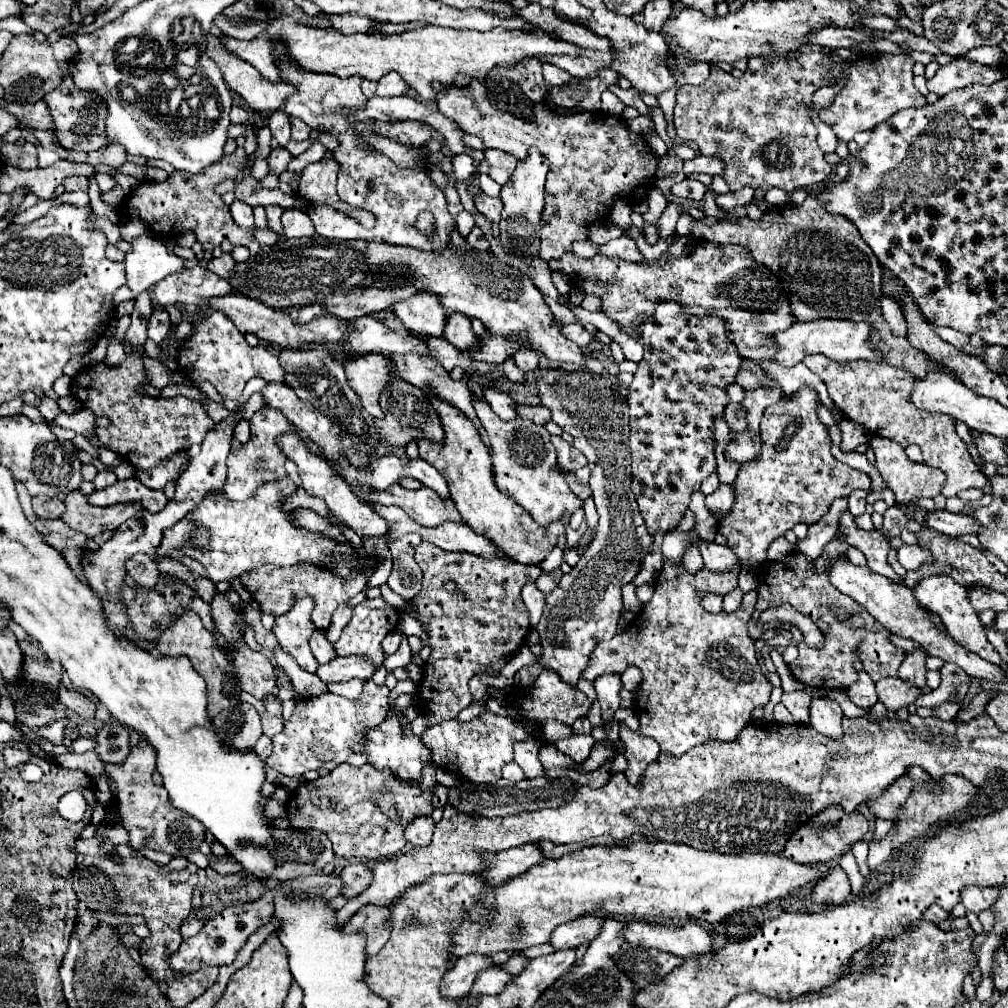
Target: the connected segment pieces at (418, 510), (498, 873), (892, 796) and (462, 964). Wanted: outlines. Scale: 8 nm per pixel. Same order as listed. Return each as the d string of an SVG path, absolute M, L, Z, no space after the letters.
M391 484L387 490L367 496L369 500L381 504L381 506L399 506L403 508L415 522L423 526L439 526L441 522L453 520L461 522L459 512L455 510L455 504L451 500L441 500L431 488L423 486L419 490L407 490L401 484Z
M525 844L519 848L497 852L497 854L485 852L483 860L485 860L487 868L479 876L485 878L485 882L491 882L491 886L499 886L503 880L507 880L511 876L525 874L531 866L543 862L545 856L539 850L539 846Z
M911 766L911 768L907 768L907 772L905 772L903 776L899 776L879 798L867 802L869 810L875 814L875 818L897 820L899 808L905 804L907 796L911 794L913 784L917 784L917 782L935 786L935 782L931 782L931 778L929 778L929 774L927 774L925 770L921 770L919 766Z
M469 954L469 956L457 958L455 966L445 972L445 976L439 984L443 998L447 998L447 1000L463 998L463 994L467 994L467 990L471 990L471 986L475 982L475 974L487 966L493 966L491 958L487 958L487 956Z

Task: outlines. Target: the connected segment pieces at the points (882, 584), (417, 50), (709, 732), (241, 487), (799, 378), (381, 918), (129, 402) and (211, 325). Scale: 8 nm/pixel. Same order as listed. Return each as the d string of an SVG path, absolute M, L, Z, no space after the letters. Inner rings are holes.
M835 562L831 568L829 568L829 580L831 584L841 590L843 594L851 596L855 602L859 602L861 606L867 608L867 612L877 620L881 622L883 626L887 626L887 630L891 630L893 634L899 634L899 636L905 636L905 638L911 638L915 642L921 644L921 648L931 654L931 656L939 656L941 660L945 662L955 662L957 666L961 666L963 670L971 677L983 678L983 680L991 680L991 682L1007 682L1005 678L1005 672L979 658L975 653L965 650L961 644L957 644L945 630L939 630L929 618L927 618L927 610L921 608L917 602L915 602L915 596L913 592L903 586L903 584L893 584L891 580L887 580L885 576L881 574L875 574L871 572L867 566L855 566L851 562Z
M281 16L269 22L267 30L249 42L241 42L229 36L221 36L225 46L239 54L245 62L253 64L261 76L269 82L281 82L279 70L275 66L271 54L269 36L281 36L289 48L291 58L305 70L311 72L325 72L335 74L339 78L349 78L359 74L367 80L379 80L391 70L397 70L401 78L421 94L423 100L433 102L435 90L431 84L437 80L443 86L451 86L459 72L467 74L469 78L483 78L487 70L495 66L513 66L523 58L535 58L539 54L573 54L579 52L575 44L563 42L553 38L551 34L535 28L533 32L523 30L505 30L493 28L489 32L475 32L475 30L453 30L453 28L439 28L439 26L425 26L403 34L351 34L345 36L339 30L321 30L313 26L305 26L291 16Z
M665 562L661 572L655 576L651 600L641 608L629 630L617 634L607 642L599 642L599 646L595 646L591 652L589 666L581 674L585 680L595 680L597 676L609 672L621 674L629 666L637 666L643 672L641 688L637 688L637 716L641 722L641 734L657 740L661 750L673 756L683 756L693 746L705 744L709 740L731 742L739 730L749 724L751 710L765 706L771 698L773 686L763 676L757 662L755 640L747 634L747 622L753 614L757 599L756 591L745 593L741 608L731 614L711 614L701 606L701 594L725 595L737 587L738 576L739 566L729 572L714 573L703 568L697 574L689 574L683 564L671 566L671 562Z
M263 406L261 410L257 410L251 418L251 438L247 444L241 446L241 450L233 450L227 458L227 482L225 482L225 494L231 500L245 500L251 496L251 492L255 492L261 484L265 484L267 480L279 480L285 478L285 454L281 452L281 448L277 446L277 438L281 434L287 434L289 430L297 430L299 438L306 444L307 448L325 458L323 450L317 442L313 442L305 432L301 432L299 428L295 428L293 424L287 422L287 418L283 418L283 414L279 414L279 410L271 408L271 406Z
M761 362L759 364L761 372L765 372L769 378L777 380L781 384L781 390L783 394L795 394L799 388L803 386L809 386L811 390L815 390L819 394L819 400L821 404L833 412L833 414L839 414L839 410L835 410L835 404L831 402L829 394L827 394L827 386L823 384L823 380L813 374L805 364L797 364L795 368L785 368L785 366L775 366L775 362Z
M365 906L343 926L343 932L347 932L347 934L363 932L367 936L365 954L367 954L367 958L371 958L375 952L379 952L385 946L385 942L389 938L389 930L391 930L387 926L389 914L391 914L389 906L385 906L385 908Z
M149 292L139 294L135 298L131 323L125 334L125 342L131 344L137 352L125 352L125 360L117 366L97 362L87 368L87 374L85 368L81 368L71 380L71 396L79 398L79 402L89 408L97 418L109 418L107 428L97 428L99 440L107 444L115 454L129 460L135 468L143 470L157 466L173 452L187 450L191 444L201 444L207 430L211 430L213 426L213 420L209 420L197 400L191 400L187 396L157 400L141 390L141 386L149 384L149 374L143 366L143 348L145 340L148 339L147 324L152 312Z
M219 312L205 316L203 322L195 326L195 332L181 344L177 360L179 370L187 378L197 382L209 380L221 396L229 396L233 400L239 400L245 382L253 376L259 376L267 382L285 382L285 372L279 366L279 358L267 352L263 346L249 346L245 336L235 328L235 324Z

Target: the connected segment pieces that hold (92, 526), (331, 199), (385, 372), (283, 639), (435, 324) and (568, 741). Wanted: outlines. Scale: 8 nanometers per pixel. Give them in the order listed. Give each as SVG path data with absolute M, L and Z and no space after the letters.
M79 490L67 494L65 498L67 510L63 512L61 520L71 526L75 532L85 534L87 538L93 538L105 530L117 530L127 518L135 516L139 506L113 506L113 508L99 508L91 506Z
M321 158L319 162L305 166L297 186L297 196L305 198L311 206L331 206L339 210L341 200L335 190L337 172L339 172L337 160L327 158Z
M369 352L369 354L349 354L343 362L345 366L345 374L347 374L347 382L349 386L355 390L355 394L359 396L363 408L373 416L373 418L381 418L383 412L379 408L379 394L381 390L385 390L385 384L389 382L391 376L395 376L391 372L391 366L389 366L389 360L383 356L383 354L375 354L375 352Z
M303 598L295 604L293 610L275 618L275 624L273 624L273 634L275 634L277 642L307 672L317 672L317 668L319 668L319 662L315 660L315 656L311 654L311 648L309 648L309 638L317 630L309 618L313 606L315 606L315 602L311 598Z
M417 292L407 300L395 302L391 310L403 322L407 330L417 336L443 336L445 326L445 310L439 298L429 292Z
M573 734L573 736L569 736L569 738L557 740L557 742L555 742L555 748L557 748L559 752L571 756L575 762L583 762L583 760L589 756L593 744L595 744L593 736L585 736L585 734L577 736L577 734Z

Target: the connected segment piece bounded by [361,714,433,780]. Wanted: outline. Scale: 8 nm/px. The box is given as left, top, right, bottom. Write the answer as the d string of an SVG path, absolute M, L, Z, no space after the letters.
M389 714L379 726L375 726L367 732L367 738L365 738L365 744L363 744L361 752L367 756L369 764L375 766L377 770L393 770L403 780L419 780L423 766L433 764L431 750L421 742L419 736L415 736L415 734L407 736L401 730L399 718L395 714Z

